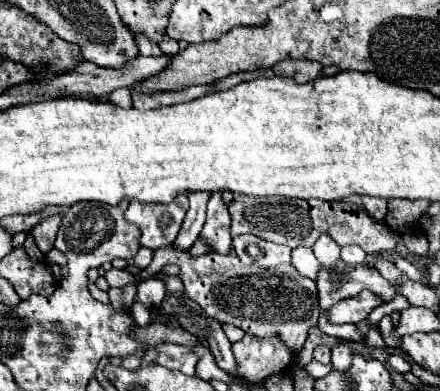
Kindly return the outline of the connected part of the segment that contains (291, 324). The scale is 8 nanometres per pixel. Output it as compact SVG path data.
M165 247L155 251L151 265L135 275L135 285L153 277L167 263L175 263L181 267L185 293L193 301L197 301L207 315L211 315L219 323L233 323L235 327L255 337L279 337L293 355L303 349L309 329L317 327L317 285L315 281L299 275L293 265L263 269L259 265L243 265L233 253L207 253L201 257L191 257L187 251L175 251L173 247Z

